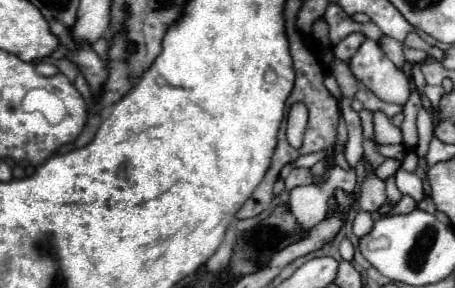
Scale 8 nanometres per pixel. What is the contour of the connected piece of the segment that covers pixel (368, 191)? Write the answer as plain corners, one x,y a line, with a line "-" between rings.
366,163
368,167
368,177
364,179
362,187
360,187
360,197
358,197
358,207
362,211
368,211
368,213
376,213
384,203
386,203
386,187
384,187
384,181
378,179
374,173
372,173
372,165

